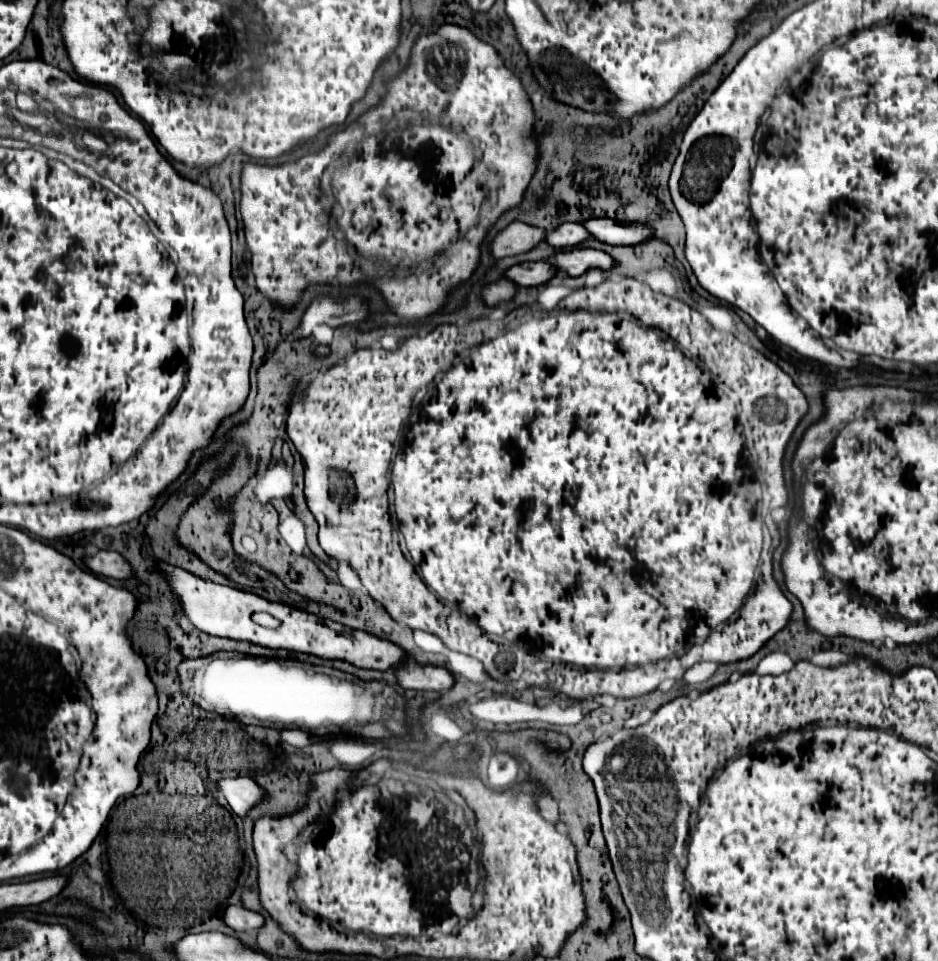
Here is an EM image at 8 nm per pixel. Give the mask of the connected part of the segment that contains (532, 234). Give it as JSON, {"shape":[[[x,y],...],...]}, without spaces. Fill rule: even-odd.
{"shape":[[[512,222],[492,242],[492,254],[496,258],[504,258],[504,256],[518,256],[530,252],[532,248],[544,242],[544,236],[546,236],[544,228],[528,226],[524,222]]]}

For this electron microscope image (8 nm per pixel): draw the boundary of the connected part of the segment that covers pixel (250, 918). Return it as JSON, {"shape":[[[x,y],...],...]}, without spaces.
{"shape":[[[228,906],[224,912],[224,922],[232,930],[246,930],[246,932],[256,932],[264,924],[264,916],[252,910],[246,910],[242,906]]]}

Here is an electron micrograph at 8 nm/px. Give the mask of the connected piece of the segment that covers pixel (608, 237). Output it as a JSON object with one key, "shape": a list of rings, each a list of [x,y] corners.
{"shape":[[[592,218],[592,220],[584,222],[584,226],[596,240],[608,242],[608,244],[634,246],[634,244],[646,242],[654,236],[652,228],[648,228],[644,224],[620,224],[612,218]]]}

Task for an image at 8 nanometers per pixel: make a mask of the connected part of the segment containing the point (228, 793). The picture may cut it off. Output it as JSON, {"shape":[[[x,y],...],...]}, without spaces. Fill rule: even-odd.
{"shape":[[[248,776],[232,778],[232,780],[230,778],[228,780],[220,780],[218,784],[220,784],[220,790],[224,792],[232,812],[238,814],[240,818],[244,818],[266,796],[264,788],[260,788],[260,784],[256,784]]]}

